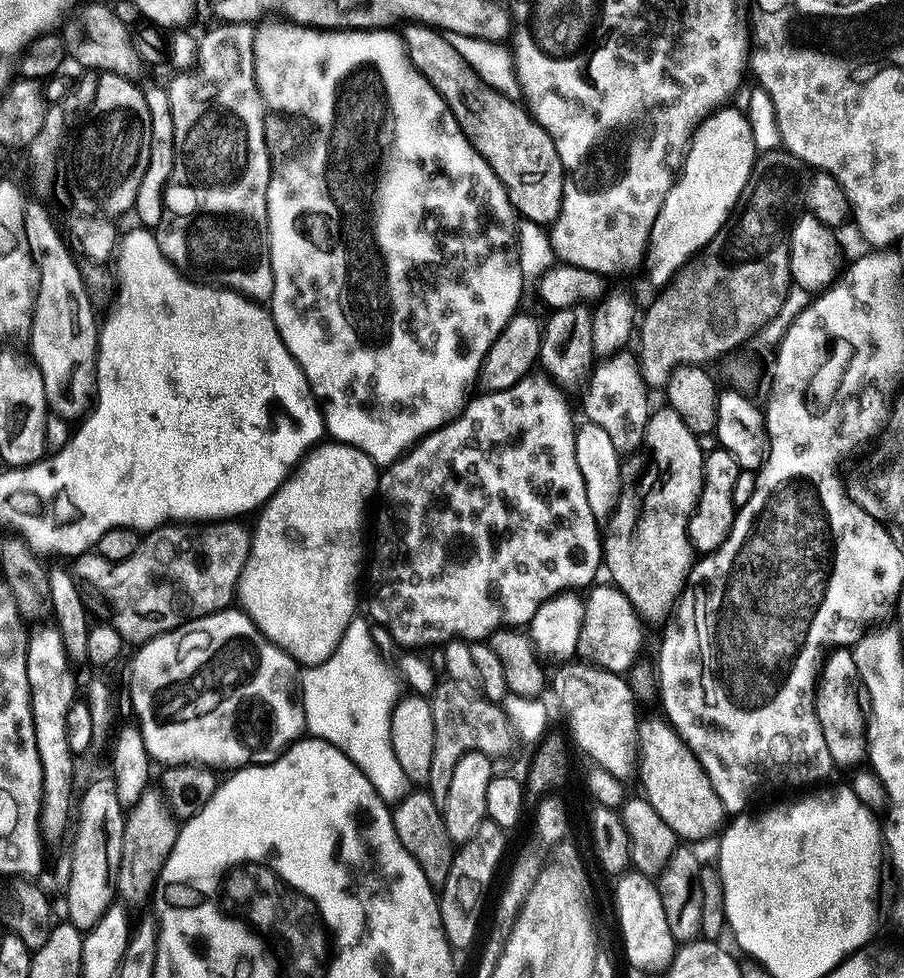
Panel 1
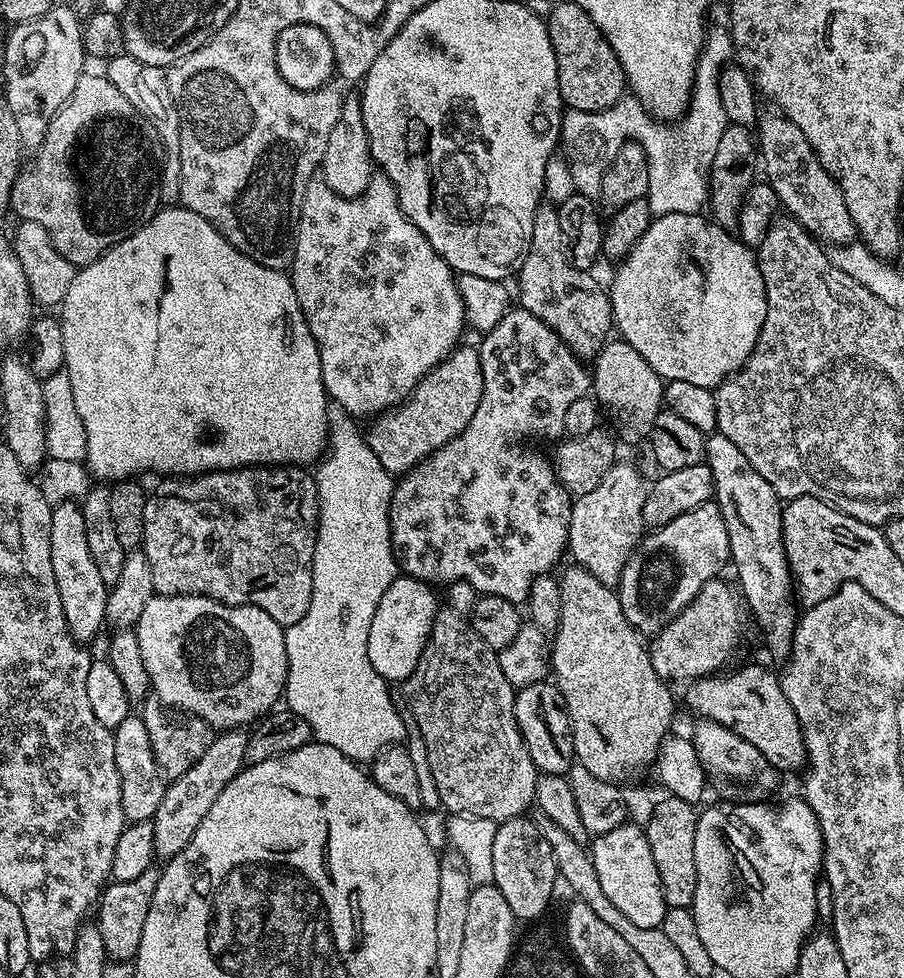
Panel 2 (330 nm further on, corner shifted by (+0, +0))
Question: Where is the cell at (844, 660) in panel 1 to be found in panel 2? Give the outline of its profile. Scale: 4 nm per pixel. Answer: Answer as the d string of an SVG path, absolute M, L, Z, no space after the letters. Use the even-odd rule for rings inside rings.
M719 434L707 437L706 463L712 471L714 503L720 508L722 518L726 522L730 564L731 567L736 567L736 576L740 579L739 591L742 596L742 591L744 591L743 599L746 601L747 611L748 608L752 611L757 626L764 631L764 644L768 647L769 654L780 662L787 661L792 654L792 639L796 633L798 611L796 612L797 605L794 603L792 571L788 568L788 559L784 553L782 500L771 488L770 483L754 470L754 466L750 466L746 456L734 446L734 442L730 442L730 438Z

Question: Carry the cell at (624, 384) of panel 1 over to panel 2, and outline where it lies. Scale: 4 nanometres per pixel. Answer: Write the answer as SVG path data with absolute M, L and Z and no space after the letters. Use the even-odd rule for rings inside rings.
M541 203L534 218L534 234L530 234L530 250L518 273L519 307L537 316L581 361L592 362L613 331L612 301L609 293L592 277L591 271L576 267L564 247L562 222L557 205Z

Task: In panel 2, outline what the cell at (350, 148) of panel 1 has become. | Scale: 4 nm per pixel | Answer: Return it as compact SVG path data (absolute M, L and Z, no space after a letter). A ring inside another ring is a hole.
M383 174L373 175L372 181L366 186L361 196L349 200L344 196L334 194L323 178L316 178L308 185L303 185L300 192L300 210L296 221L296 253L292 259L290 279L294 286L294 294L298 298L298 306L310 326L310 334L320 351L320 365L324 389L328 392L333 405L341 404L352 416L368 416L376 418L381 414L401 405L408 395L418 386L418 382L434 366L441 364L450 353L461 343L460 335L466 332L464 319L464 300L460 297L460 285L457 273L437 254L434 246L408 221L408 216L400 209L396 191L391 182Z

